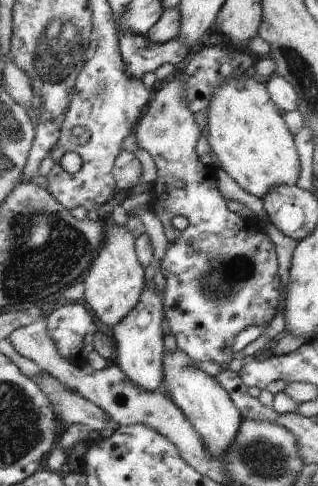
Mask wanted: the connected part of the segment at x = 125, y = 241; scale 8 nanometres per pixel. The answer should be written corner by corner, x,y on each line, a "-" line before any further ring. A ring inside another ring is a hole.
112,221
108,223
104,245
95,259
92,269
85,277
84,297
99,319
114,329
132,313
141,302
146,282
146,268
137,252
137,238
128,227

